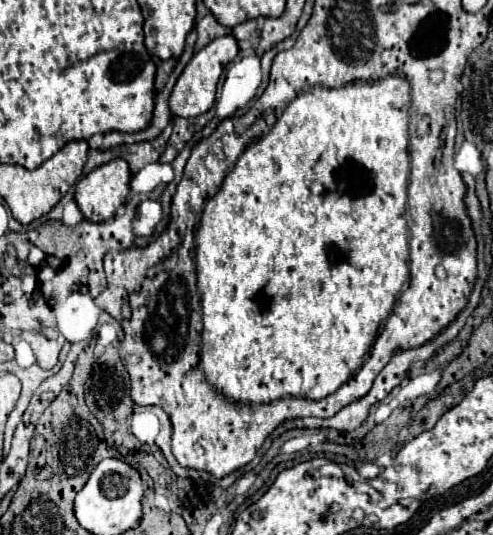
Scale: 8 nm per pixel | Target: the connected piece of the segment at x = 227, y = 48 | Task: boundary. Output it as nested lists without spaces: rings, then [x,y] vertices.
[[[234,36],[216,38],[214,42],[204,46],[200,52],[196,52],[194,58],[188,62],[188,66],[184,68],[184,72],[180,74],[180,78],[174,84],[174,90],[168,100],[170,112],[180,118],[196,118],[196,116],[208,112],[216,100],[216,86],[218,86],[220,74],[226,68],[226,64],[236,58],[236,54],[238,54],[238,42]]]

